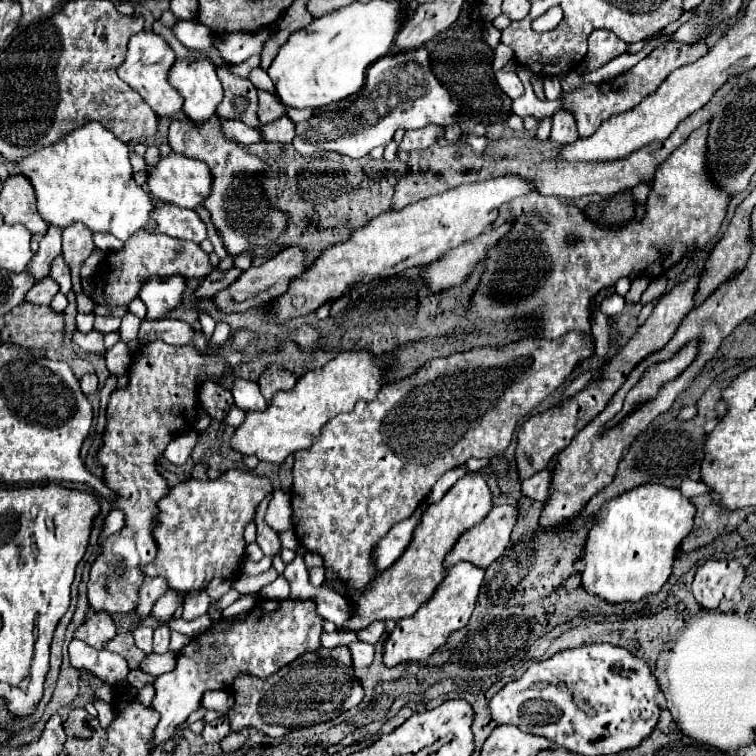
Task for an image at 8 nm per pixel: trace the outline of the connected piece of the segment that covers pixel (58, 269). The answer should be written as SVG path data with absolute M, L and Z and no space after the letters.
M57 256L51 264L51 270L49 270L49 276L59 284L61 292L63 294L69 294L71 292L71 272L63 260L63 256Z

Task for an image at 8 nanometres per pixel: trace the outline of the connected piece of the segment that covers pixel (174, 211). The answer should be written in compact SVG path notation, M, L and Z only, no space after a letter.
M155 204L151 212L151 220L155 222L153 226L147 226L147 232L161 232L171 238L179 240L193 240L201 244L207 238L207 226L201 220L201 216L195 210L189 208L179 208L175 204Z

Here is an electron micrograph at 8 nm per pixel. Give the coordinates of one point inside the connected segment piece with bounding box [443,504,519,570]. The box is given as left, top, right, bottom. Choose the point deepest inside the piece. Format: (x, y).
(484, 543)

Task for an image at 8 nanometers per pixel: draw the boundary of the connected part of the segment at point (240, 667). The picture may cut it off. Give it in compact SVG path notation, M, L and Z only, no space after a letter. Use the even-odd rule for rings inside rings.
M261 600L249 614L247 620L233 620L231 626L221 620L213 628L193 642L189 642L177 654L177 666L173 672L161 674L155 680L155 696L151 708L159 712L159 724L155 726L155 736L151 740L151 750L163 746L175 736L179 724L201 706L201 696L207 690L225 690L233 684L239 672L247 672L259 678L267 678L293 662L297 656L309 650L321 648L321 624L323 618L315 612L311 600L291 602L291 600ZM205 642L205 644L201 644Z

